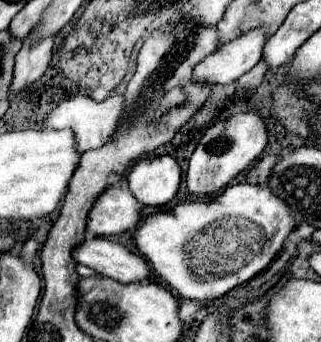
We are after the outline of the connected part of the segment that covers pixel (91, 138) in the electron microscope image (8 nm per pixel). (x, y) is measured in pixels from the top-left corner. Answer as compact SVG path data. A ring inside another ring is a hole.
M71 95L63 99L43 121L45 129L71 129L75 135L77 151L85 153L87 149L97 149L113 139L119 123L119 115L123 111L123 95L113 95L101 103L95 103L87 95Z

